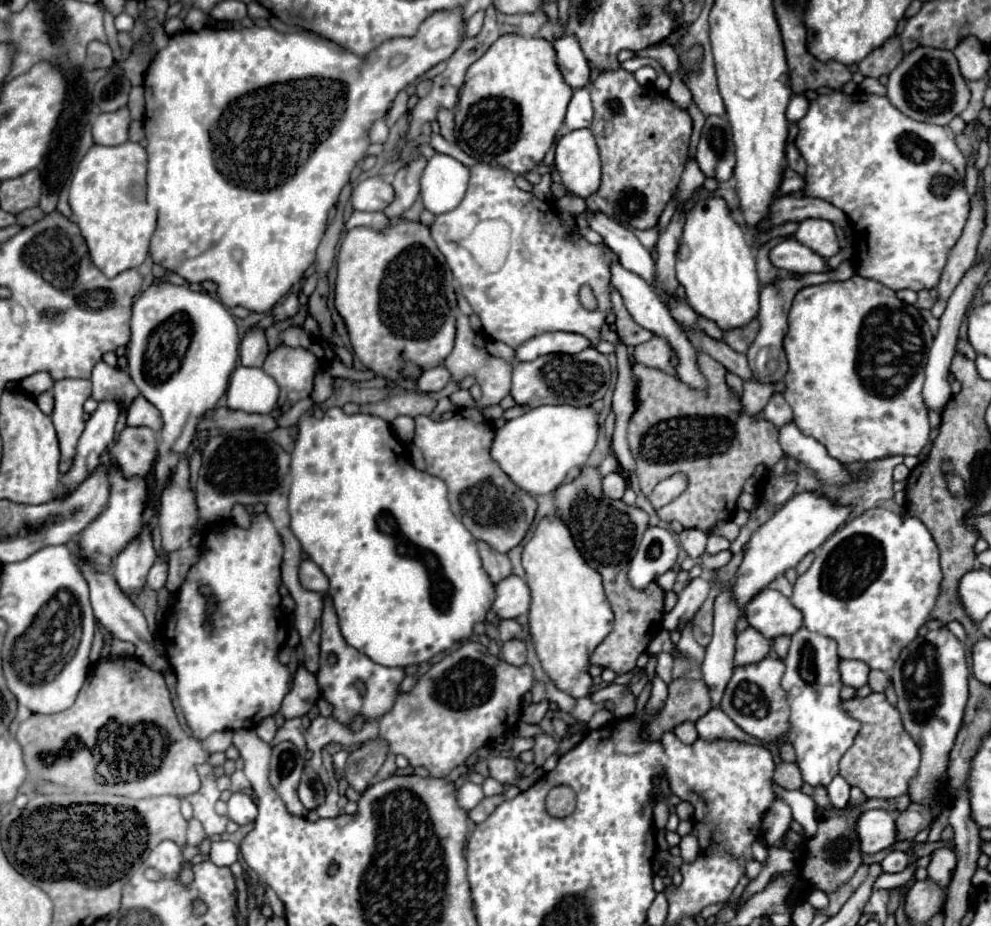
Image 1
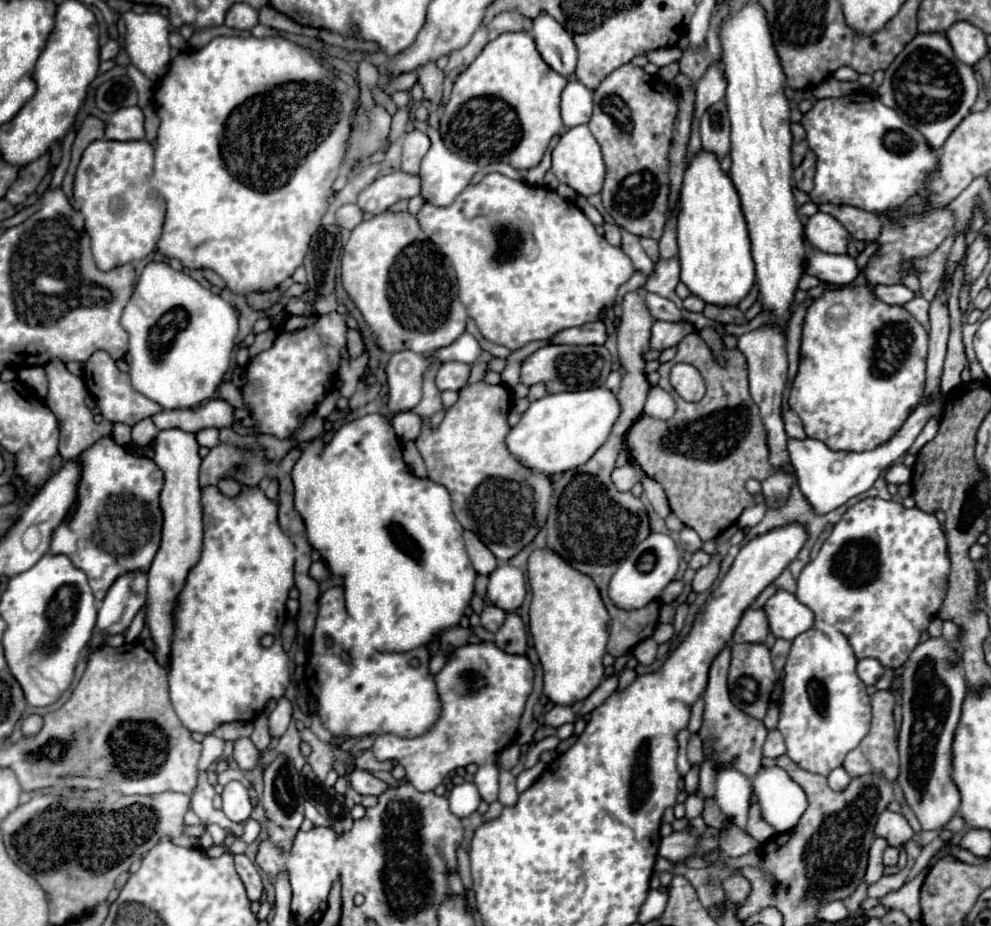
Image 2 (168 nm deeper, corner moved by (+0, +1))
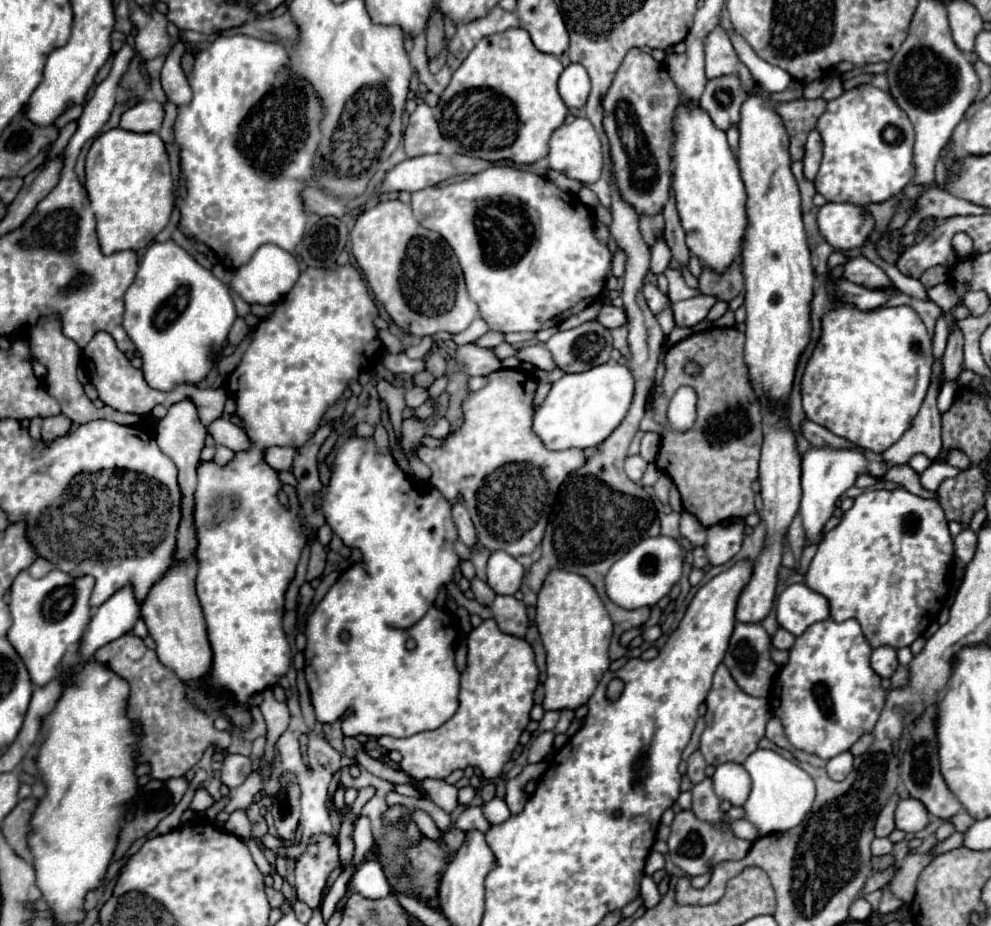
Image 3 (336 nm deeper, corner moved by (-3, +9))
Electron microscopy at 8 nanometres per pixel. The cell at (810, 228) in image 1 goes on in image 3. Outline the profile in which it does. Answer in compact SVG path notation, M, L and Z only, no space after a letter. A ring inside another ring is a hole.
M827 203L817 213L819 231L839 251L863 247L875 229L873 215L853 203Z

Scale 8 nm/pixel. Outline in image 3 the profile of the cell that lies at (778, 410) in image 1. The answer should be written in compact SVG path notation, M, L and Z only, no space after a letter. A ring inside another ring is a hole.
M805 421L801 427L805 439L813 445L813 447L857 447L851 441L833 435L831 431L827 431L825 427L813 423L813 421Z

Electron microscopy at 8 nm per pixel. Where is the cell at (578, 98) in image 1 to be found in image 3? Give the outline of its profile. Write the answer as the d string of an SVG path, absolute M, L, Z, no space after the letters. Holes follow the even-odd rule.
M571 63L563 69L559 77L559 95L569 109L581 109L589 97L589 75L581 63Z

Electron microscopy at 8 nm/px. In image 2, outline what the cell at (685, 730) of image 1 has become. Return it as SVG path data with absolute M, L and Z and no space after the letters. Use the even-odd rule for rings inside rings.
M692 733L688 739L688 759L692 765L700 765L702 763L702 739L698 733Z

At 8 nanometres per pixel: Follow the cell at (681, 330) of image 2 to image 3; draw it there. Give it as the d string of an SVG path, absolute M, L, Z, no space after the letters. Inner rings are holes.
M697 295L697 297L691 297L691 299L685 299L681 303L675 303L673 305L673 311L675 311L675 323L677 325L685 325L685 327L693 327L697 325L699 321L703 321L709 313L709 309L717 303L719 299L711 297L711 295Z

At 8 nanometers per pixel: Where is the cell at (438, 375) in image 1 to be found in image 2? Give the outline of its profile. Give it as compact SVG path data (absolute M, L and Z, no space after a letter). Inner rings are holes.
M458 361L444 363L444 365L440 367L440 371L436 373L436 387L438 387L440 391L446 391L446 389L460 391L460 389L466 385L468 375L470 375L470 365L458 363Z

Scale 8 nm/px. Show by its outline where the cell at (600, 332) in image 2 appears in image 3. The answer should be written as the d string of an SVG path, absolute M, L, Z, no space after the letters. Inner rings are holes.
M605 305L597 317L607 329L615 329L627 323L627 313L623 307L613 307L613 305Z

